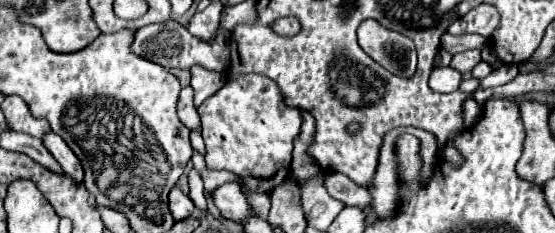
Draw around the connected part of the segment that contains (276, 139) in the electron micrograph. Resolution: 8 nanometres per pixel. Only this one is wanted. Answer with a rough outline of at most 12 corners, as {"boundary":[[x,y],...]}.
{"boundary":[[227,80],[199,108],[207,170],[251,192],[289,174],[301,110],[273,80]]}

